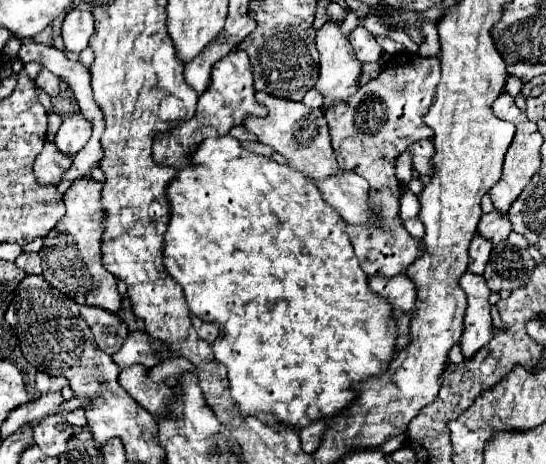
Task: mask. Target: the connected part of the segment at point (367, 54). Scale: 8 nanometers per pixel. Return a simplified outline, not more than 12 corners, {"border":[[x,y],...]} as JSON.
{"border":[[364,27],[350,33],[358,61],[378,61],[382,55],[374,35]]}

